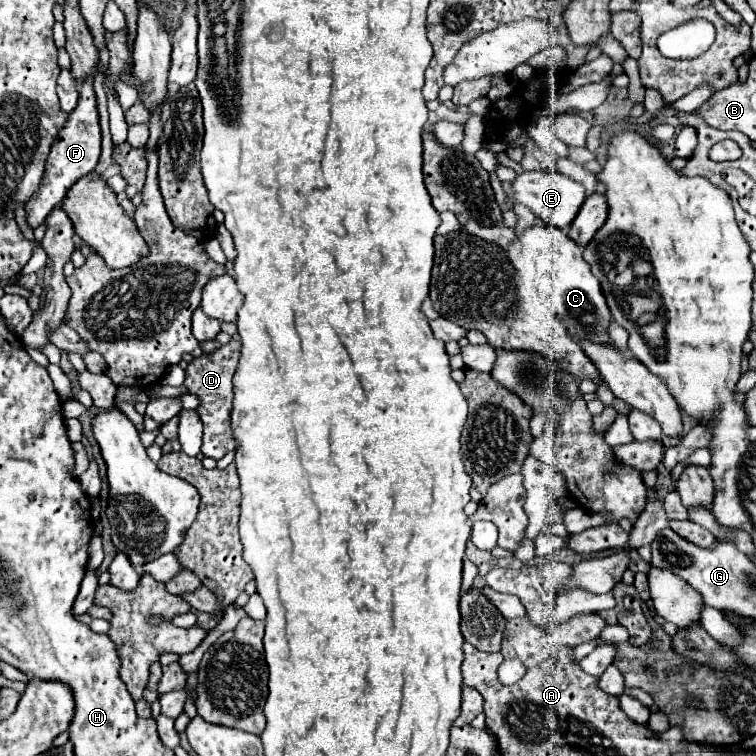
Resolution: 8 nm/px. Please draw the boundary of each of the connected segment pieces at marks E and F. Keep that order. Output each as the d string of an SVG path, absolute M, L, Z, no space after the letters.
M524 171L520 173L514 183L512 191L516 195L518 203L524 203L532 213L536 213L546 225L554 229L566 229L578 215L578 209L582 207L586 199L586 191L580 183L572 181L570 177L558 175L558 173L546 173L546 171Z
M86 79L80 89L80 101L78 101L76 109L68 115L68 121L66 121L62 133L58 133L58 137L50 149L42 185L38 187L34 197L30 197L30 201L26 203L26 221L32 229L36 229L44 223L46 215L66 197L68 189L80 177L94 171L98 157L100 157L100 125L98 125L96 97L94 97L94 89L92 89L92 79Z

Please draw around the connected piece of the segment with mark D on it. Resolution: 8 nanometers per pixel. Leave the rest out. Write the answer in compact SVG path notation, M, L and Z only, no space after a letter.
M230 341L228 345L220 347L212 355L200 355L186 367L186 381L184 387L188 393L194 393L200 399L200 407L196 409L202 423L204 423L204 439L202 439L202 453L204 457L222 459L228 451L236 449L232 427L230 427L230 413L232 413L232 377L236 373L236 365L240 359L240 341Z

